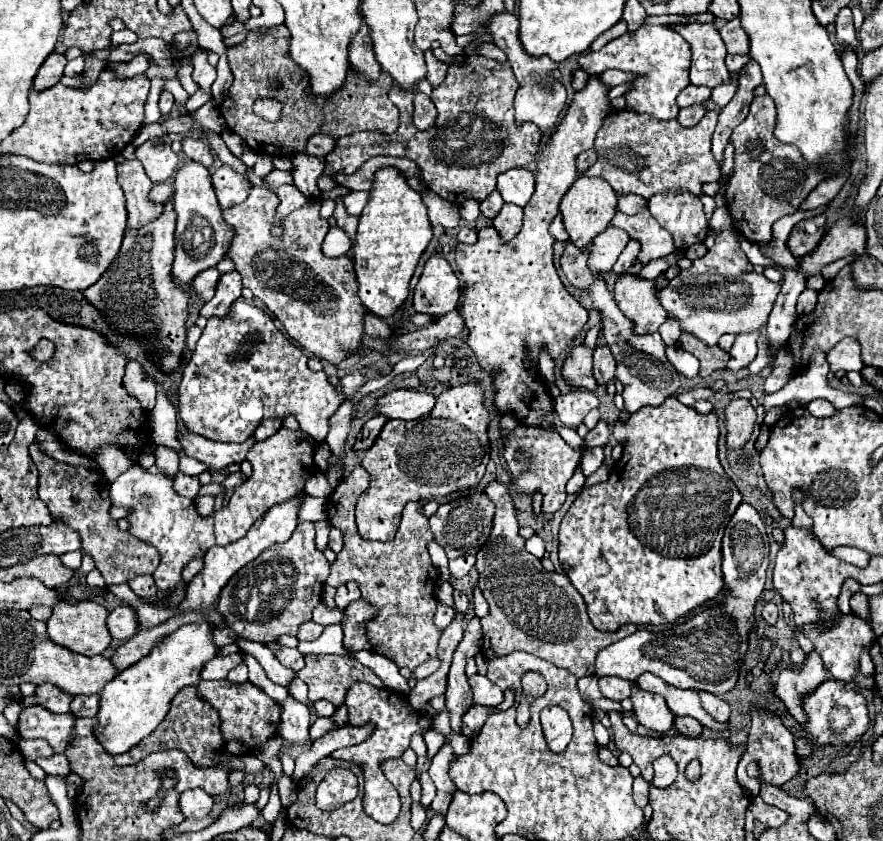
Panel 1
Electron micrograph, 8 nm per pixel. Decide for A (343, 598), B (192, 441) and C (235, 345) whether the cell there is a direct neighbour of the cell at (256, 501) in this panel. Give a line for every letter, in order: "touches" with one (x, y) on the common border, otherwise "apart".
A: apart
B: touches (249, 450)
C: touches (308, 434)

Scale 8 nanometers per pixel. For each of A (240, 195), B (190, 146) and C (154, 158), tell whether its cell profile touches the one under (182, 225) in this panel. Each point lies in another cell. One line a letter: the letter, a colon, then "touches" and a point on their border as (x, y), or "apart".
A: touches (214, 192)
B: touches (198, 163)
C: touches (175, 172)

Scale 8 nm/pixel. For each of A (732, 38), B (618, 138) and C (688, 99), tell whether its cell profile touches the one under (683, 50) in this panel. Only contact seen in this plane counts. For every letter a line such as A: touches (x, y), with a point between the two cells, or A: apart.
A: apart
B: touches (649, 116)
C: touches (677, 96)

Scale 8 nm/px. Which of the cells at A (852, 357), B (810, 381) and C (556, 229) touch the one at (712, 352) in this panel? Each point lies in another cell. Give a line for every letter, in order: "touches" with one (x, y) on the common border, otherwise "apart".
A: apart
B: apart
C: apart

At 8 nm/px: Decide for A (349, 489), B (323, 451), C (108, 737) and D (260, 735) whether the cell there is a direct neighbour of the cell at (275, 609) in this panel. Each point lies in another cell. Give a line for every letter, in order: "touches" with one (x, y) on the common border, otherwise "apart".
A: touches (328, 575)
B: apart
C: touches (214, 638)
D: apart

